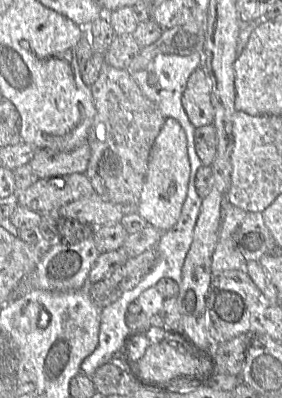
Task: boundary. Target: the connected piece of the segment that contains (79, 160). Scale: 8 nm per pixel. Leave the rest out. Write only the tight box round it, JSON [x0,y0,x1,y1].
[29,142,91,179]

